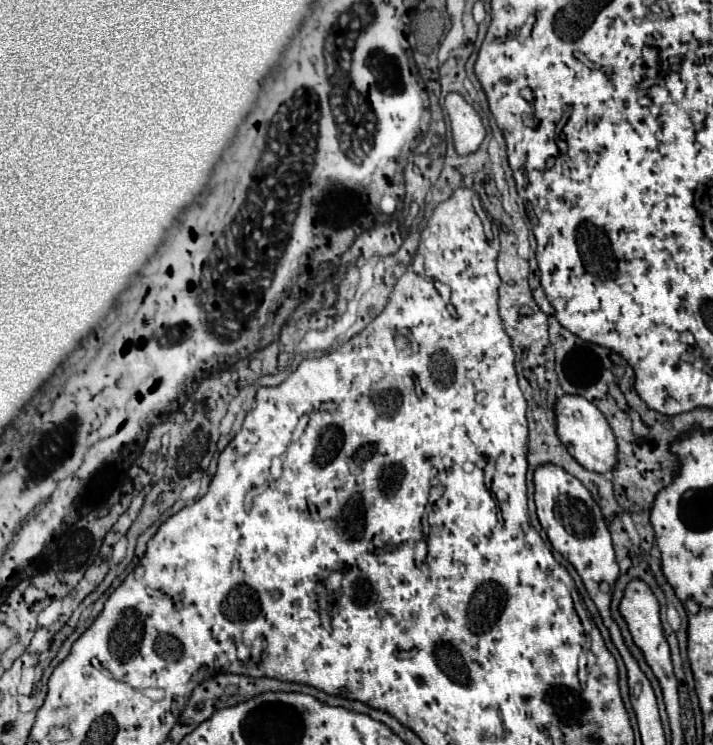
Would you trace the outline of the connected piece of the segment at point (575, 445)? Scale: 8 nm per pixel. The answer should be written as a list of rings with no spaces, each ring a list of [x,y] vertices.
[[[561,396],[557,398],[557,434],[561,438],[561,442],[565,444],[567,452],[587,470],[591,472],[611,472],[617,466],[617,440],[615,434],[611,430],[611,426],[607,424],[605,416],[599,412],[599,408],[595,408],[595,404],[591,404],[589,400],[585,400],[583,396]]]

